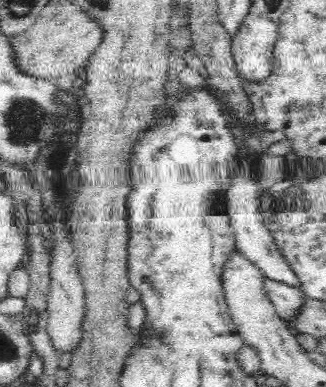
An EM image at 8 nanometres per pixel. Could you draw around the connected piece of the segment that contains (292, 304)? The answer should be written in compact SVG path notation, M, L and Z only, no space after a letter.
M265 278L263 281L263 290L267 298L272 302L278 315L293 329L290 322L294 319L293 315L298 313L302 307L303 298L298 289L287 286L285 283L272 281Z

